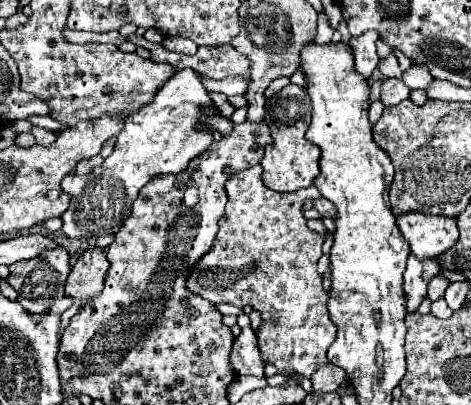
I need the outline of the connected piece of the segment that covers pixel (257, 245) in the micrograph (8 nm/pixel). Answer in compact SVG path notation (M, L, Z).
M261 164L239 170L233 174L227 184L229 202L225 206L225 214L219 220L219 232L211 250L193 266L189 288L195 294L201 294L209 302L215 302L221 294L221 302L229 302L229 294L239 294L239 306L251 304L255 310L263 314L263 324L259 330L259 350L263 362L273 362L279 370L295 370L297 374L311 376L321 364L327 364L327 348L335 342L335 324L327 312L329 294L323 290L323 278L317 272L317 260L321 258L323 236L309 230L303 216L303 202L311 198L319 198L319 190L315 186L283 194L275 192L261 182Z

